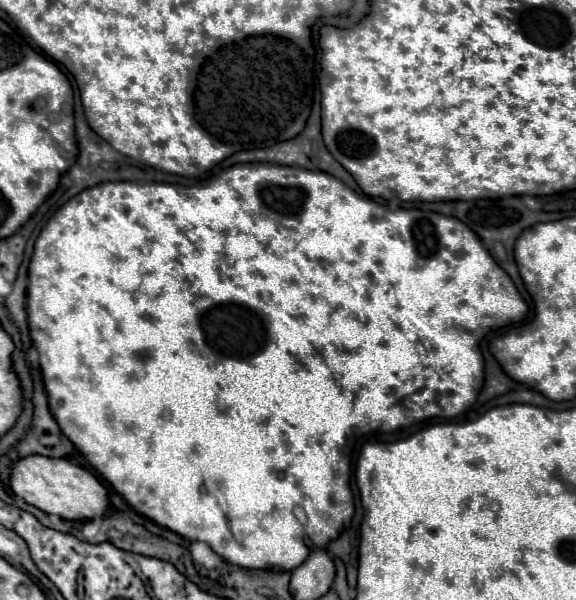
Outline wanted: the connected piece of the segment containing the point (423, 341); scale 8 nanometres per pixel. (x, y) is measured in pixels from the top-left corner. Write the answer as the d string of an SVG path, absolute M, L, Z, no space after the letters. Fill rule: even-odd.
M239 164L233 168L224 169L208 180L195 186L179 186L179 184L135 184L135 182L103 182L99 186L87 188L73 196L67 204L63 204L55 216L47 222L47 226L41 230L35 250L29 264L29 286L27 286L27 314L29 314L29 330L31 340L39 352L39 364L43 372L45 392L49 398L49 408L53 418L57 420L63 434L83 452L87 462L143 516L151 518L159 526L165 526L177 534L181 534L187 540L203 540L207 542L221 558L225 558L229 564L241 566L241 568L253 568L253 570L275 570L275 572L287 572L301 562L305 562L309 550L305 546L305 538L311 538L311 542L319 548L327 546L329 540L335 540L353 518L353 496L349 488L349 456L343 452L347 436L353 434L353 428L359 428L365 422L365 432L397 432L401 428L407 428L421 420L423 404L429 404L429 418L455 418L469 410L479 390L485 382L485 362L479 350L479 342L493 330L507 328L509 324L520 323L527 318L527 304L521 298L519 290L515 288L509 274L493 260L493 256L483 248L481 240L469 226L465 226L461 220L451 216L441 216L437 212L423 212L418 209L391 209L381 206L368 197L359 195L349 186L345 186L341 180L333 178L327 172L313 172L293 166L279 166L279 164ZM375 290L379 294L379 304L367 306L363 304L363 298Z

